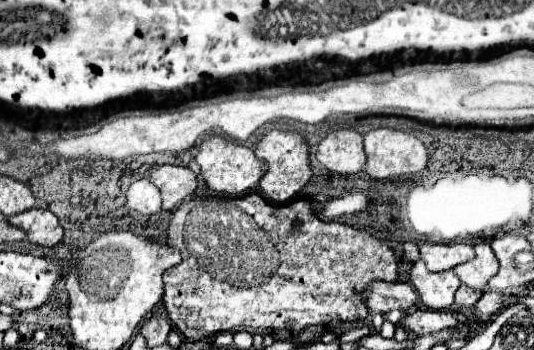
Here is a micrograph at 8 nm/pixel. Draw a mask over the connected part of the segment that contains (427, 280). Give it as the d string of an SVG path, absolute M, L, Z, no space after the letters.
M416 260L410 272L410 280L422 300L430 310L448 310L454 304L454 294L460 286L460 278L452 270L430 272L424 260Z

